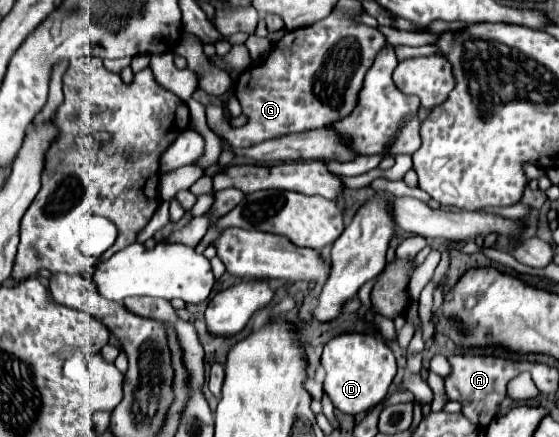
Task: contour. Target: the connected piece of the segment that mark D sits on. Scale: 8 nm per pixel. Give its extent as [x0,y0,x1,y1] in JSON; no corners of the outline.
[321,332,397,414]

